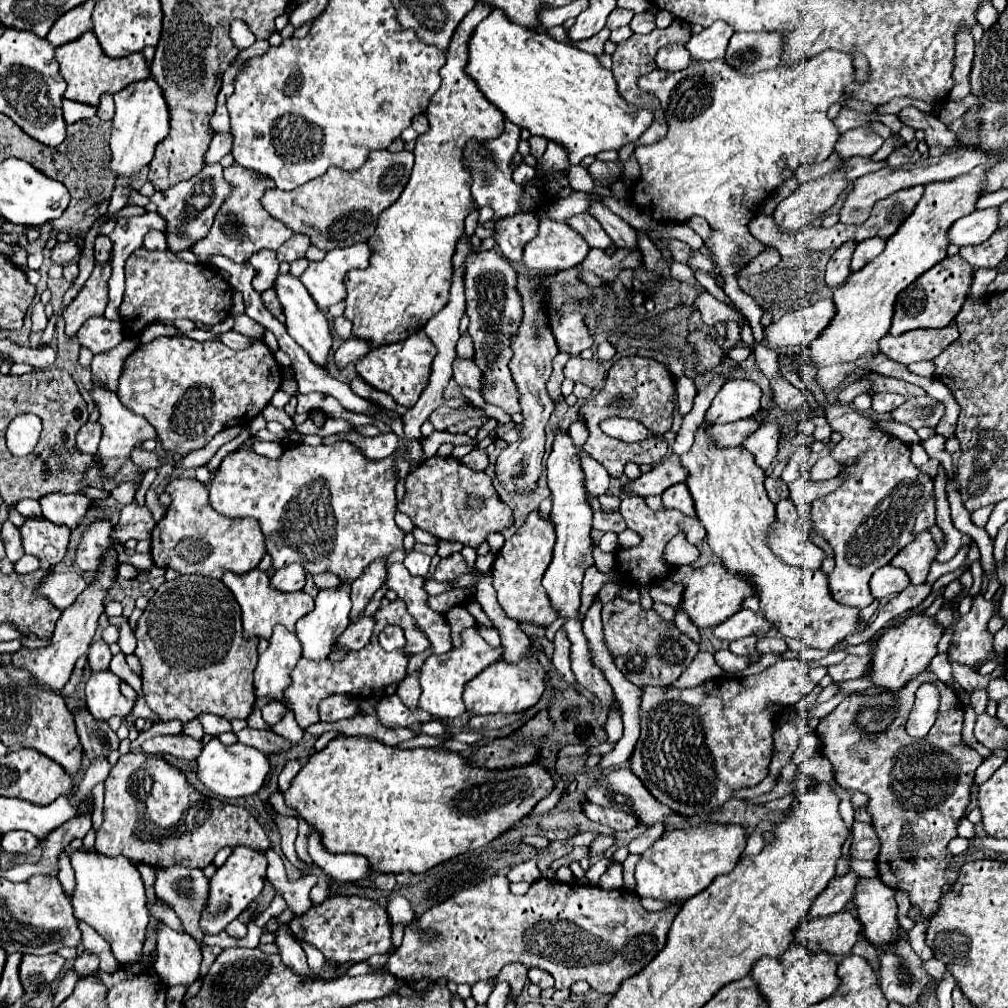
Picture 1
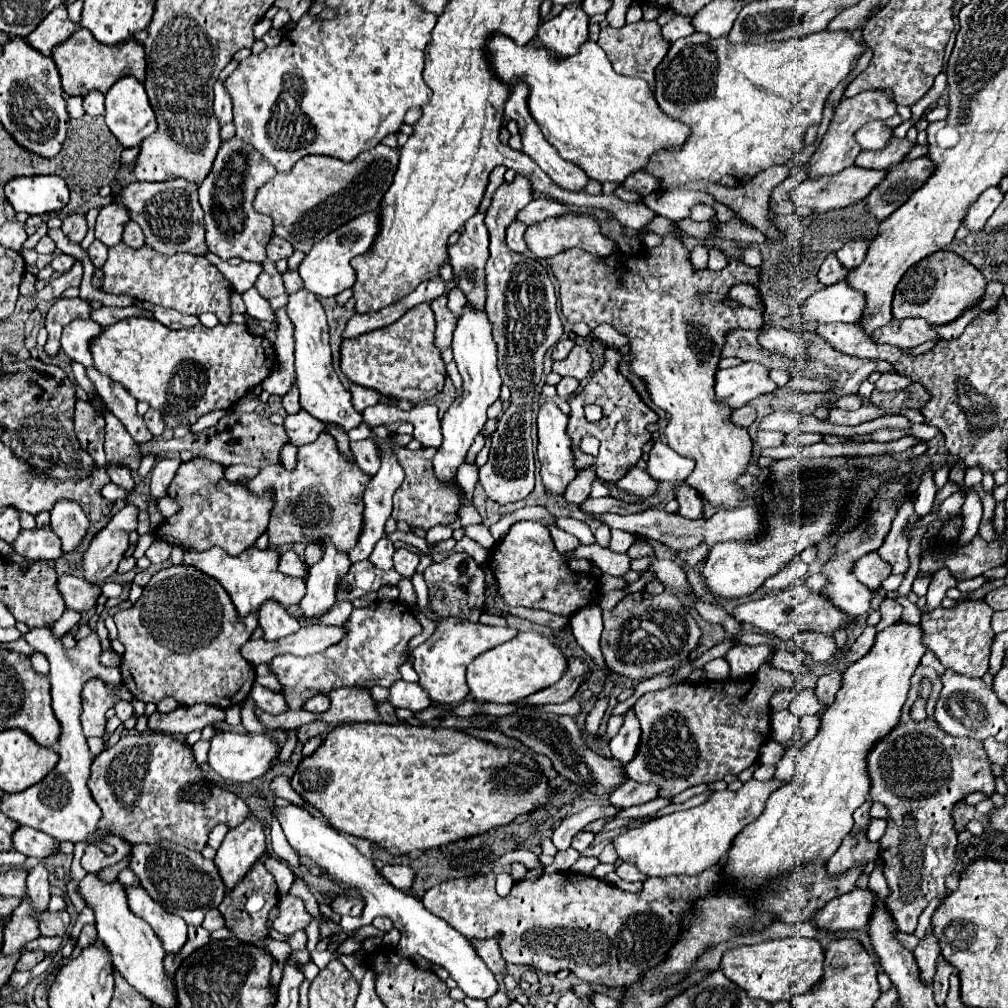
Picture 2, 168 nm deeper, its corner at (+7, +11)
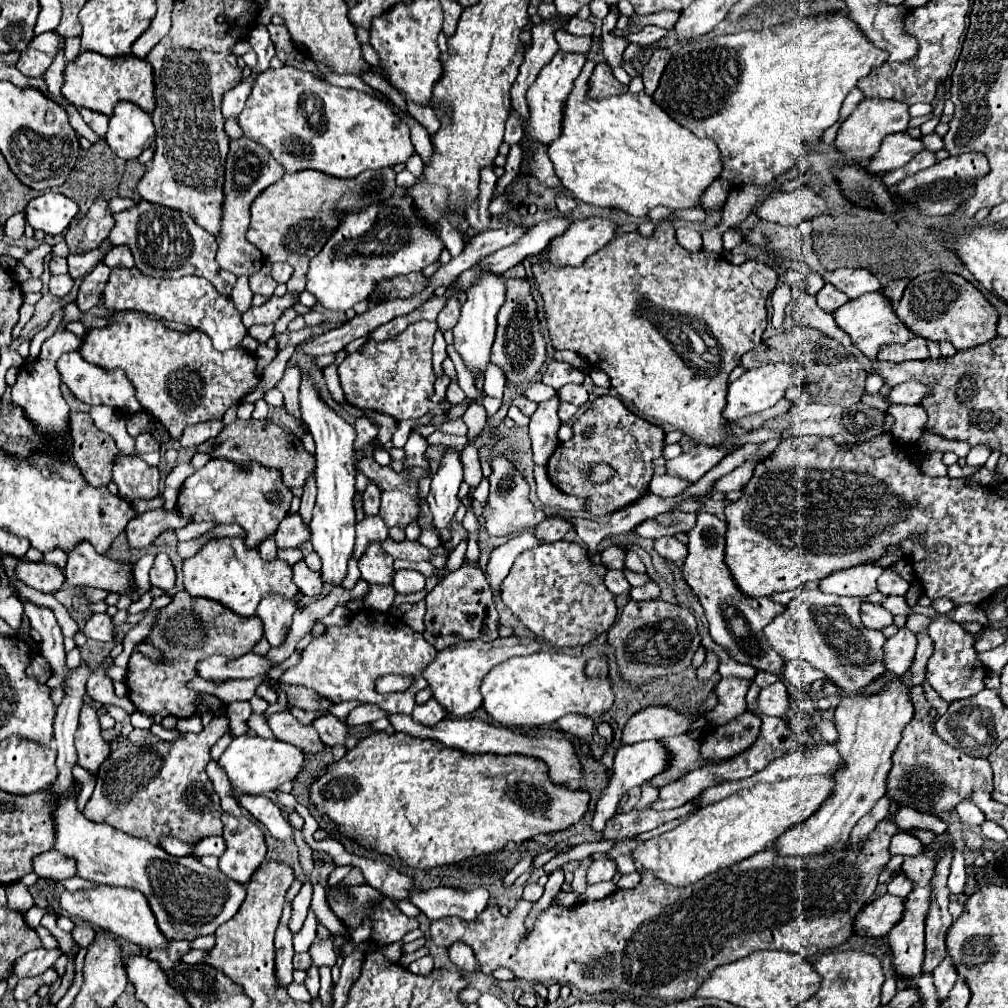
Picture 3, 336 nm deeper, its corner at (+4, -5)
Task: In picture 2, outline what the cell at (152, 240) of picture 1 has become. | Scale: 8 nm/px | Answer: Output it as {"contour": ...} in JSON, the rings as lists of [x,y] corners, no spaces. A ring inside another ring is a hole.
{"contour":[[[135,222],[127,224],[127,228],[125,228],[125,232],[123,232],[123,242],[129,244],[131,248],[141,248],[141,246],[145,246],[145,234],[143,234],[143,230],[139,228],[139,224],[135,224]]]}

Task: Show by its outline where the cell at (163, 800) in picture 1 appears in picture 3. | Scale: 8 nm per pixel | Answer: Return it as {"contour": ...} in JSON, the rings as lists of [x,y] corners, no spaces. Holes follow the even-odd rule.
{"contour":[[[212,718],[208,726],[202,728],[200,734],[186,732],[176,740],[164,742],[150,742],[150,744],[130,744],[122,742],[116,746],[116,750],[110,752],[110,756],[102,762],[102,768],[96,776],[96,788],[84,808],[84,816],[88,820],[110,824],[112,828],[144,838],[152,844],[158,844],[158,836],[178,836],[180,840],[186,840],[188,844],[194,844],[198,838],[222,834],[222,822],[220,822],[220,798],[212,788],[212,780],[206,774],[206,764],[210,758],[210,748],[214,742],[228,730],[228,718]]]}

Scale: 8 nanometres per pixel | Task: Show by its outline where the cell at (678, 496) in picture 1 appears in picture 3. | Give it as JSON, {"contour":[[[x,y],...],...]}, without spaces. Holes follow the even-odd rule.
{"contour":[[[700,512],[696,526],[688,532],[688,556],[686,556],[686,566],[682,570],[684,582],[690,586],[690,590],[698,596],[712,640],[722,646],[728,656],[740,664],[750,664],[756,670],[762,672],[772,672],[778,674],[780,668],[784,666],[784,658],[768,644],[764,636],[764,628],[780,616],[786,606],[772,602],[772,598],[750,598],[740,592],[736,586],[730,568],[724,562],[724,548],[726,548],[726,524],[718,520],[714,514]]]}

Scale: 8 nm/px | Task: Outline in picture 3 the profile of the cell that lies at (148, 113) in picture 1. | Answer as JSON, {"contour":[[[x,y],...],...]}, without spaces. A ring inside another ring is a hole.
{"contour":[[[122,102],[114,108],[110,128],[104,136],[112,152],[124,160],[138,158],[148,146],[154,144],[156,128],[150,114],[142,112],[136,104]]]}

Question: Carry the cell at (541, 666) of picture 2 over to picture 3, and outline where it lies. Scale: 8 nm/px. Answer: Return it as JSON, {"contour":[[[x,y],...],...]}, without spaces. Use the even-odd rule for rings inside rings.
{"contour":[[[536,652],[510,658],[492,668],[482,682],[484,710],[506,728],[542,728],[566,714],[600,718],[614,702],[612,680],[610,676],[590,678],[584,674],[584,668],[586,660],[560,652]]]}

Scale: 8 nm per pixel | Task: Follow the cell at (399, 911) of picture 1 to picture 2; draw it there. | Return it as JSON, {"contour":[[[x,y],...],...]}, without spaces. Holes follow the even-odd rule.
{"contour":[[[289,804],[285,808],[275,808],[275,814],[283,826],[283,832],[287,836],[287,842],[291,844],[291,848],[299,854],[299,856],[307,856],[311,858],[319,868],[327,870],[327,874],[335,880],[335,882],[343,882],[347,886],[351,886],[363,900],[365,900],[365,910],[361,920],[355,918],[341,918],[341,928],[343,931],[335,935],[329,942],[342,942],[346,939],[349,932],[353,932],[359,926],[367,926],[371,924],[377,916],[385,916],[391,918],[393,926],[401,932],[401,940],[397,944],[397,952],[403,958],[411,958],[415,954],[421,954],[423,958],[431,960],[433,964],[443,966],[451,978],[457,982],[457,986],[469,996],[469,998],[481,998],[487,1000],[497,992],[497,980],[493,976],[493,972],[487,968],[487,964],[479,958],[479,954],[475,952],[475,948],[469,944],[469,940],[459,934],[451,924],[447,924],[445,920],[441,920],[439,916],[427,912],[421,904],[421,900],[417,900],[415,896],[395,888],[391,882],[387,882],[377,868],[373,866],[371,860],[367,860],[357,848],[355,844],[351,844],[351,840],[339,832],[335,832],[331,826],[323,824],[317,816],[313,816],[307,808]]]}

